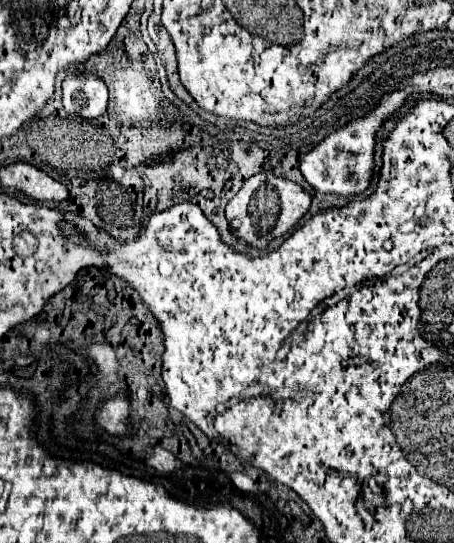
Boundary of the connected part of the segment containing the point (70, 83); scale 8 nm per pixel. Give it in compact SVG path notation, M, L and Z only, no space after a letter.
M66 74L62 96L66 112L85 120L102 116L108 106L108 88L96 74Z

